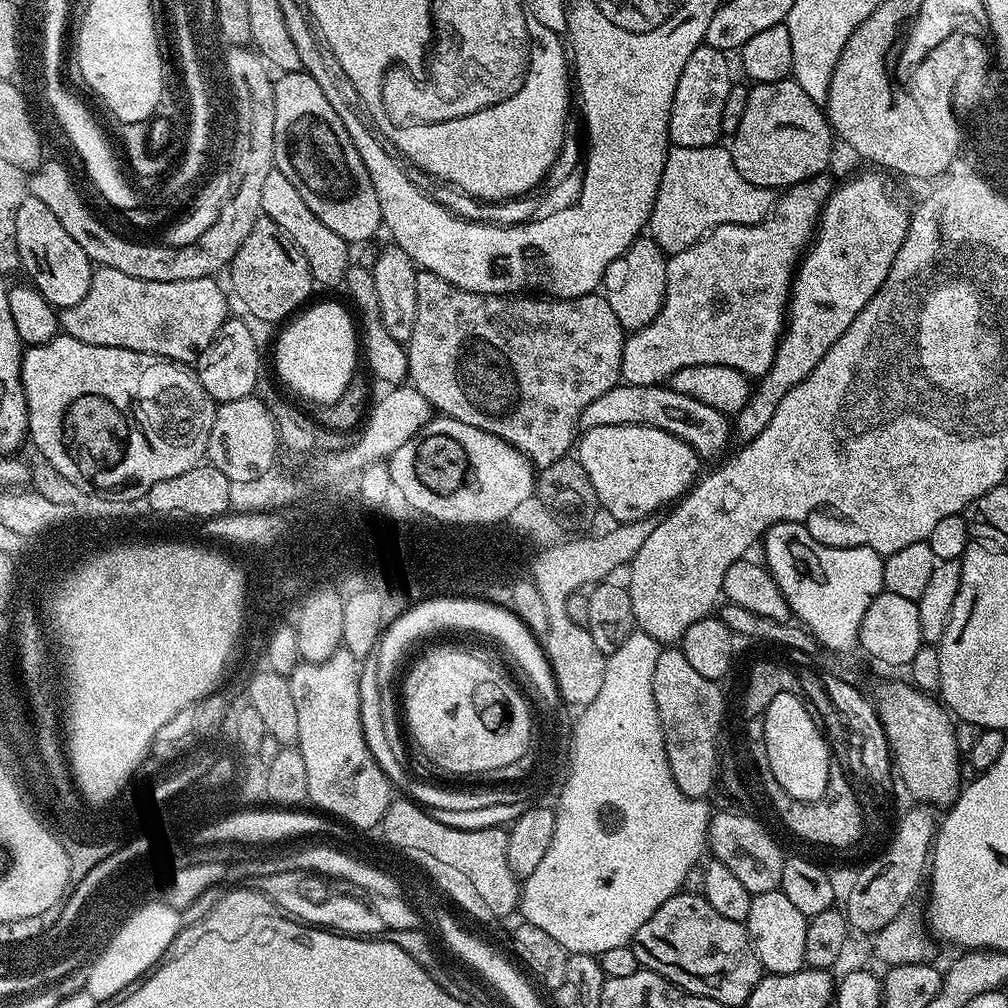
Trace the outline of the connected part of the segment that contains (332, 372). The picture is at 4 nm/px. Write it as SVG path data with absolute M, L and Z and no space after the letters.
M314 304L283 325L284 333L276 340L276 372L284 388L323 406L342 398L347 384L357 375L358 324L353 313L340 304Z

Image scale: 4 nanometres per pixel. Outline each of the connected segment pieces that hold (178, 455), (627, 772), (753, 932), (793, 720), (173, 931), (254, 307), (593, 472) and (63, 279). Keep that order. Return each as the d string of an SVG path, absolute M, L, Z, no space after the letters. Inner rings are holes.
M57 334L50 342L33 344L23 353L20 361L20 377L26 394L28 407L28 436L30 444L44 455L43 463L55 470L63 478L78 486L79 490L88 491L90 495L104 496L106 499L130 500L147 497L148 488L154 482L162 482L165 478L175 478L178 474L186 474L186 470L197 468L205 459L210 438L210 426L214 426L216 404L206 394L206 390L197 382L195 375L185 365L167 360L164 356L146 354L138 350L122 350L114 346L94 346L86 342L78 342L78 338Z
M633 630L630 638L626 638L626 642L622 642L622 646L618 646L618 650L614 650L607 657L602 678L602 690L598 690L598 698L594 698L594 702L586 705L581 711L584 713L581 714L580 721L574 724L571 758L575 775L572 776L572 782L564 794L563 808L560 808L560 819L556 821L550 850L546 850L546 854L542 858L542 862L538 862L534 874L527 876L522 884L518 912L519 915L524 915L522 916L523 923L533 924L544 930L546 934L550 934L550 937L560 943L569 954L574 952L599 954L612 949L613 946L631 945L632 936L638 930L638 926L642 926L642 922L646 922L646 918L650 918L650 914L654 914L654 910L658 910L658 906L662 906L662 902L666 902L685 887L684 879L687 878L688 871L696 863L698 863L697 865L701 863L700 855L705 855L706 852L710 819L709 801L682 794L682 790L678 790L678 782L674 782L674 774L670 774L670 762L664 745L664 731L660 725L652 689L654 666L658 666L661 651L662 644L650 634L641 630Z
M781 890L774 892L757 892L750 902L750 914L746 921L748 939L752 941L752 948L761 969L765 973L794 974L805 967L806 954L806 926L809 917L804 916L794 903L790 902Z
M795 692L780 693L764 714L764 740L770 770L786 794L795 800L817 800L826 790L834 760L825 734L809 705Z
M166 903L153 904L146 907L138 914L127 913L123 917L118 930L126 932L126 936L132 936L132 952L103 952L99 953L91 961L92 969L85 978L85 988L82 990L85 997L93 1001L104 1000L107 996L115 997L125 990L131 989L145 974L151 973L165 959L168 947L182 929L180 922L181 913L175 908L171 908ZM97 958L97 960L96 960ZM121 991L121 992L120 992ZM115 992L120 992L116 993Z
M259 218L254 222L253 229L232 258L231 270L232 288L236 291L237 298L244 303L249 317L257 316L260 320L287 321L293 313L309 303L308 295L314 289L306 258L296 248L294 241L284 233L282 226L267 218Z
M650 426L589 428L579 437L578 459L586 470L586 474L590 474L590 482L594 482L599 507L603 511L605 508L613 516L613 521L625 524L635 520L644 520L650 515L659 513L661 511L659 508L663 504L671 505L673 502L679 501L692 488L698 476L698 473L696 474L698 457L695 450L674 434Z
M28 194L18 208L15 234L20 255L19 267L28 271L27 279L44 295L46 302L53 304L57 310L78 306L78 302L86 298L86 290L90 290L92 285L94 265L86 250L82 250L82 246L78 246L78 242L74 242L70 234L66 234L66 229L62 227L62 222L58 222L56 215L42 202L38 202L38 198Z

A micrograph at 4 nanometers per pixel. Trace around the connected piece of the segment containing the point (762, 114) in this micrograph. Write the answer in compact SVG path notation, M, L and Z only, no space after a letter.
M794 79L753 83L738 130L731 133L730 151L738 174L759 188L787 190L811 176L827 173L834 133L825 109L814 102Z

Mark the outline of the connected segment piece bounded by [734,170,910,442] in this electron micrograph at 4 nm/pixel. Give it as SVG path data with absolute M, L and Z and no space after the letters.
M868 171L872 172L860 172L837 183L824 201L812 242L792 277L784 334L776 343L774 362L765 376L759 377L746 406L734 413L734 436L740 442L758 438L780 399L801 384L826 358L826 350L850 330L850 322L862 314L866 302L886 282L886 274L890 274L890 266L906 242L910 208L896 193L897 181L883 171Z

